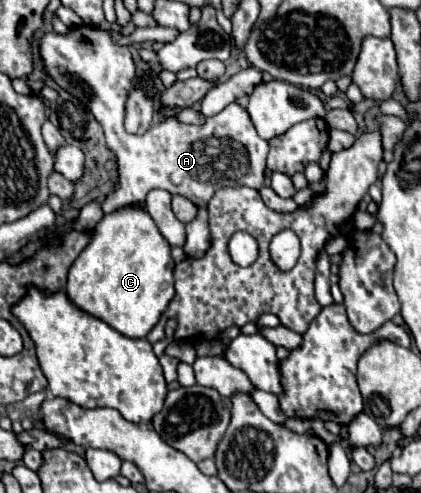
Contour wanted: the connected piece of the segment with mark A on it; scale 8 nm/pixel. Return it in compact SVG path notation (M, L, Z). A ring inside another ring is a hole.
M71 28L67 36L59 36L57 32L47 32L41 40L41 56L45 62L47 74L67 92L71 92L75 98L81 98L81 102L91 110L91 114L97 118L97 122L103 126L107 146L115 152L117 164L119 164L119 184L115 190L103 200L103 212L109 214L117 208L129 206L129 204L145 204L145 196L153 188L163 188L171 194L181 194L189 198L199 208L205 208L207 202L213 198L213 194L227 186L249 186L259 190L263 186L263 168L265 158L269 152L269 144L257 134L255 126L251 124L245 108L239 104L229 104L219 114L205 120L203 126L189 126L179 122L177 118L167 118L165 122L151 126L149 132L135 136L129 134L123 126L125 120L125 103L128 93L135 80L135 66L133 58L127 46L117 46L111 36L101 28Z

